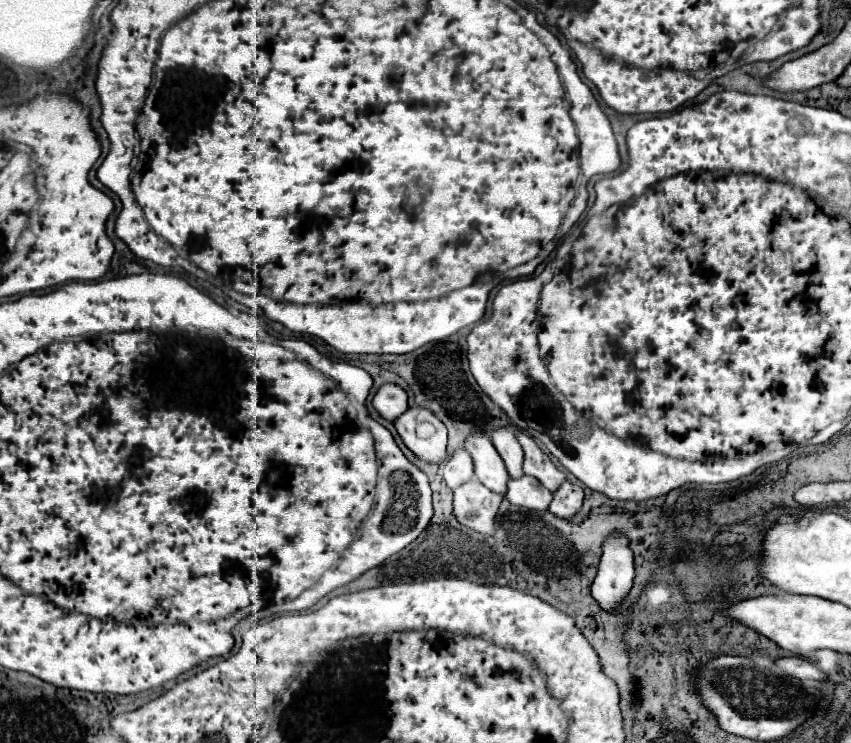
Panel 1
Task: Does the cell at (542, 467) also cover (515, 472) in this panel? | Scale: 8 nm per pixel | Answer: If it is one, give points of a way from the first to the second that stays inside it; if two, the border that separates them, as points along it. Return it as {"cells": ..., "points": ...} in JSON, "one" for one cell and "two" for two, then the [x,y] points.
{"cells":"two","points":[[507,427],[511,429],[513,433],[515,433],[516,438],[519,440],[520,446],[522,447],[524,453],[523,475]]}

